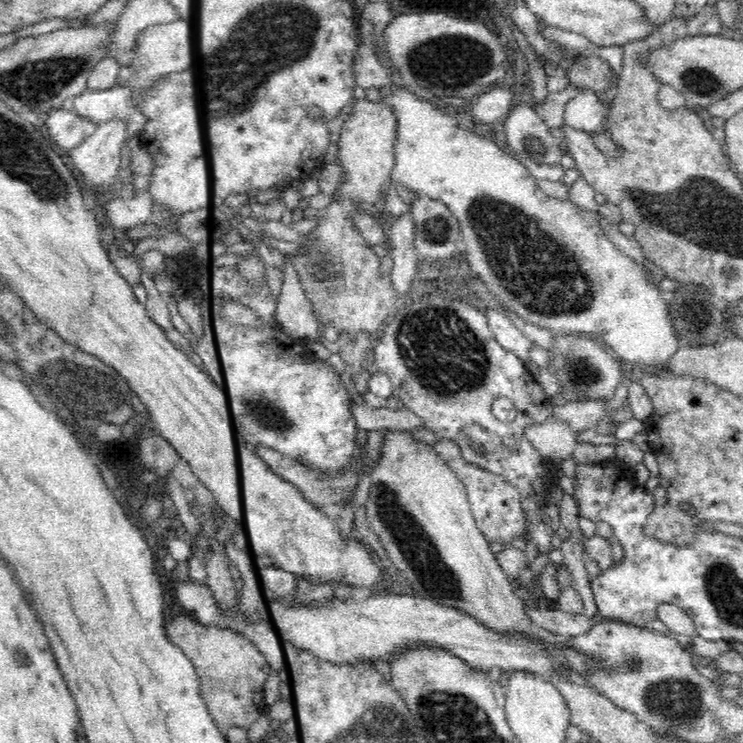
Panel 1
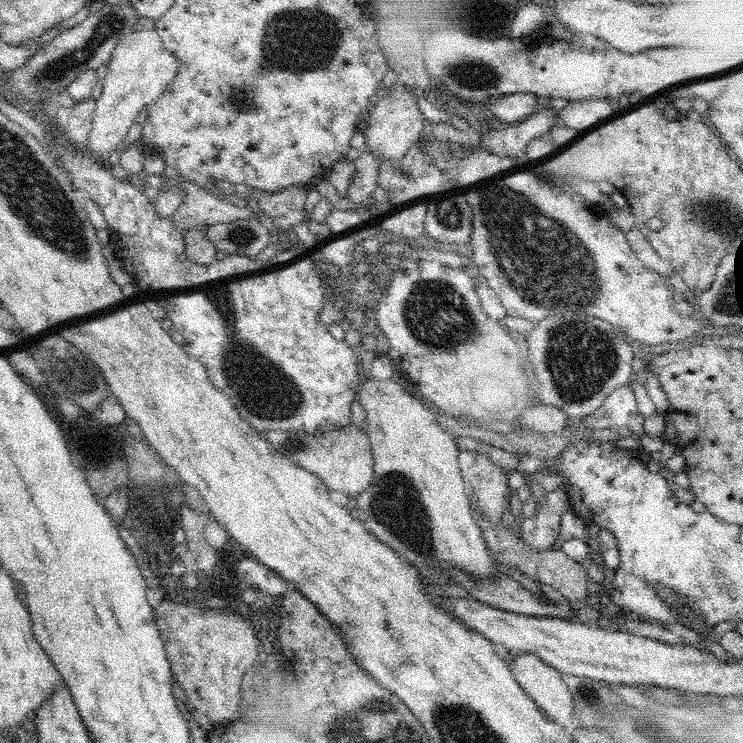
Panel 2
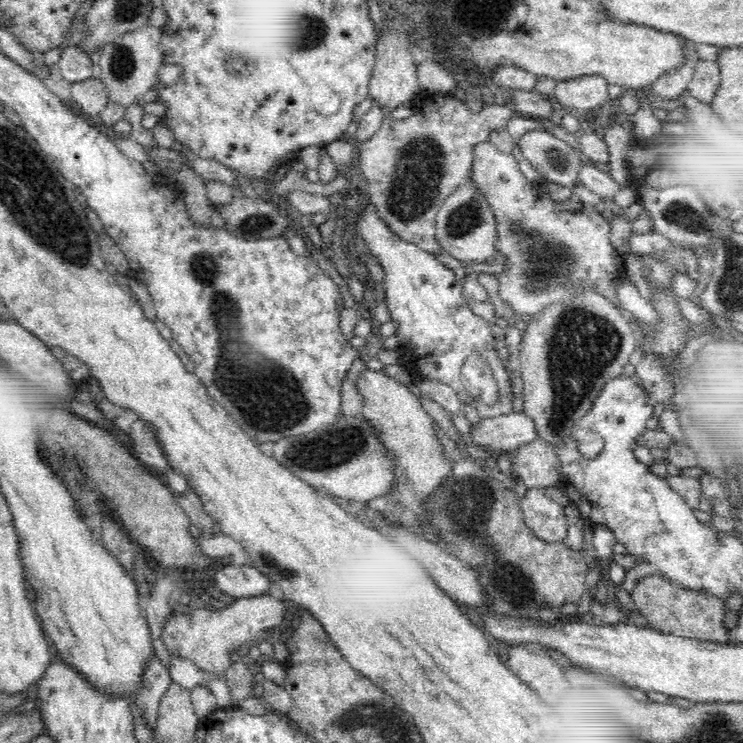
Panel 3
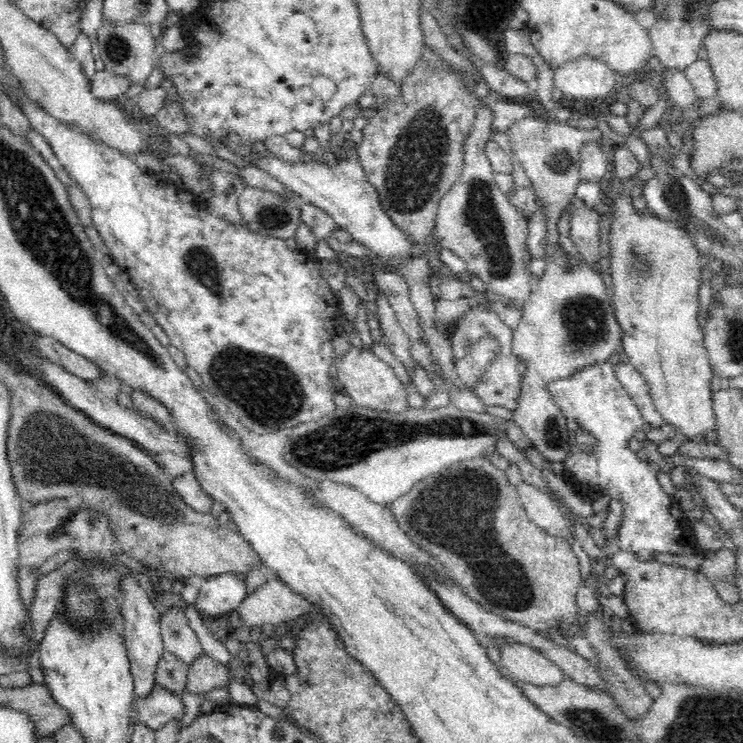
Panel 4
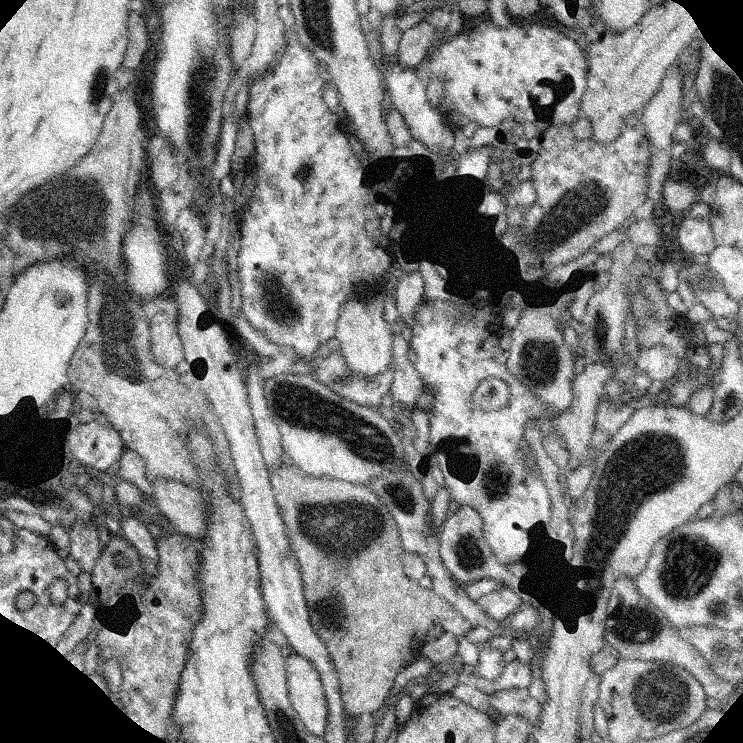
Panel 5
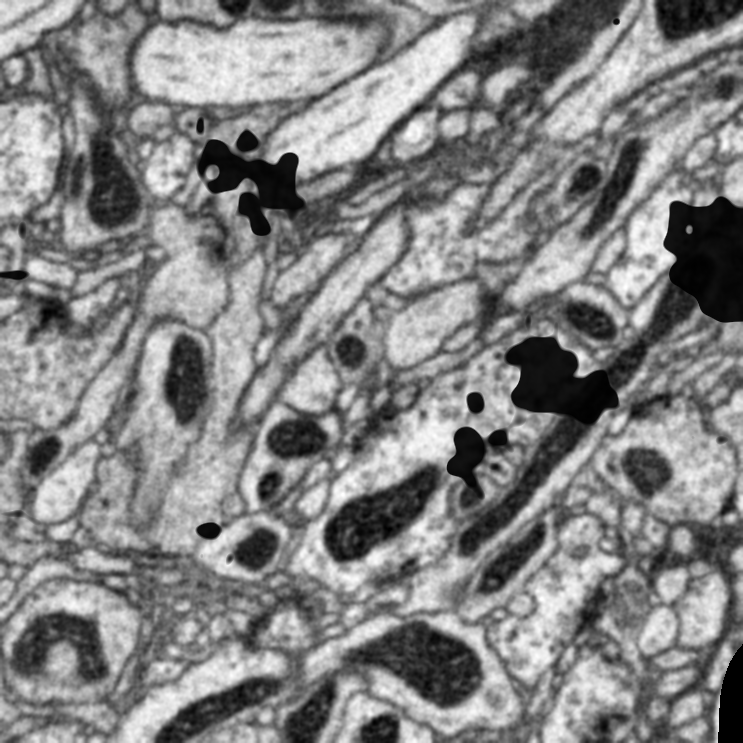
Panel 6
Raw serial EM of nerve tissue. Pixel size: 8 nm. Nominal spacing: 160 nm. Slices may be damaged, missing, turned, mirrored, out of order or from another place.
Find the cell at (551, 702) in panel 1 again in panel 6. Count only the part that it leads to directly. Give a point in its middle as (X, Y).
(59, 495)

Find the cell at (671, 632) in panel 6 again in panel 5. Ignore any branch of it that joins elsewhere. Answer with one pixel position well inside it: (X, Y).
(735, 271)

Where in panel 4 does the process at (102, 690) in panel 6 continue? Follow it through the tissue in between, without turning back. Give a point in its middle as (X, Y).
(672, 600)

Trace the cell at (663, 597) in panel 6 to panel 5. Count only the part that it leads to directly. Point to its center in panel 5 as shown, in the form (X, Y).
(695, 237)

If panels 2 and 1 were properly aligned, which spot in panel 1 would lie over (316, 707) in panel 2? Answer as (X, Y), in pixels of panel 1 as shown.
(306, 710)

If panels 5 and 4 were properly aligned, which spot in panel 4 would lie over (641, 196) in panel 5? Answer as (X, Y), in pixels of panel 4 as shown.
(464, 63)

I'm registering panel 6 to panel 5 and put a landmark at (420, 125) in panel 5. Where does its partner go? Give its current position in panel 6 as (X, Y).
(607, 285)

